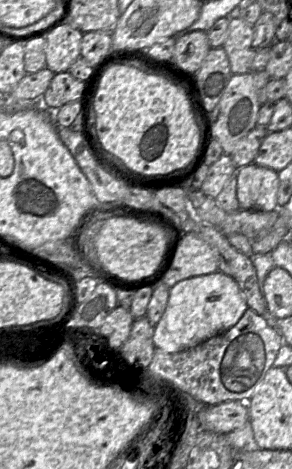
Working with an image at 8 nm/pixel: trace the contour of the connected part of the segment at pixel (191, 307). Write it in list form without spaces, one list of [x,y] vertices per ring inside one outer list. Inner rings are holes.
[[[221,271],[181,280],[169,288],[167,307],[154,326],[153,343],[166,353],[194,348],[234,326],[248,308],[237,282]]]

